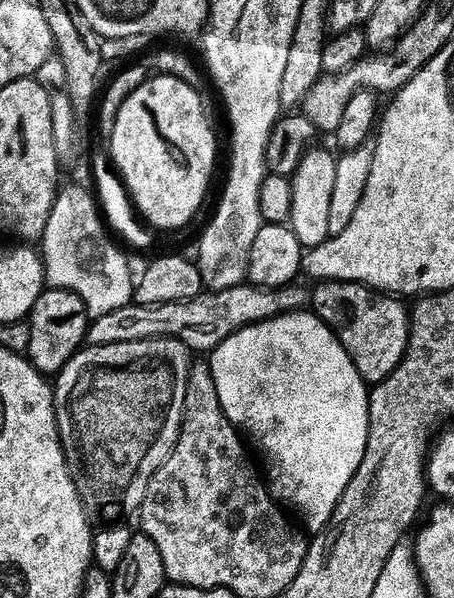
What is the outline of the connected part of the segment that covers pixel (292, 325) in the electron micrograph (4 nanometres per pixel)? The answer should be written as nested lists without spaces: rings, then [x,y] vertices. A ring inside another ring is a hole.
[[[312,311],[288,312],[286,316],[277,316],[273,320],[265,320],[263,323],[256,325],[255,332],[257,332],[257,336],[245,336],[249,334],[244,331],[231,334],[218,348],[214,348],[208,357],[207,363],[210,370],[213,371],[215,390],[219,390],[219,402],[223,406],[223,414],[227,414],[227,418],[237,429],[244,433],[250,441],[253,439],[265,451],[266,458],[270,460],[267,483],[270,492],[273,493],[273,499],[285,506],[290,504],[301,515],[302,521],[300,520],[300,523],[310,533],[324,532],[326,526],[331,522],[331,518],[335,514],[351,478],[355,478],[359,466],[364,461],[368,446],[367,438],[369,437],[369,397],[366,382],[355,370],[353,359],[349,357],[340,340],[335,337],[333,329],[326,327],[325,323]]]

